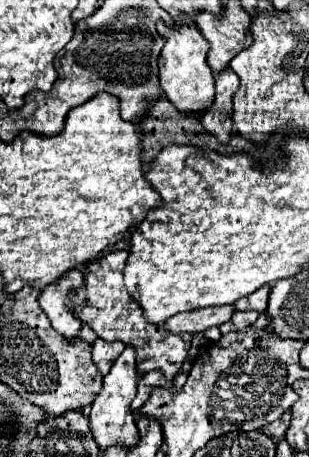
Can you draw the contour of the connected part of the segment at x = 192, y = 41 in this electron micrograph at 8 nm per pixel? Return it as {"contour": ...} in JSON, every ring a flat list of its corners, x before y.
{"contour":[[191,19,185,25,175,25,173,29,159,23,159,35,165,39,165,47,159,59,159,79,165,97,181,111,201,115,215,99,215,79,207,65,207,39,199,33]]}

